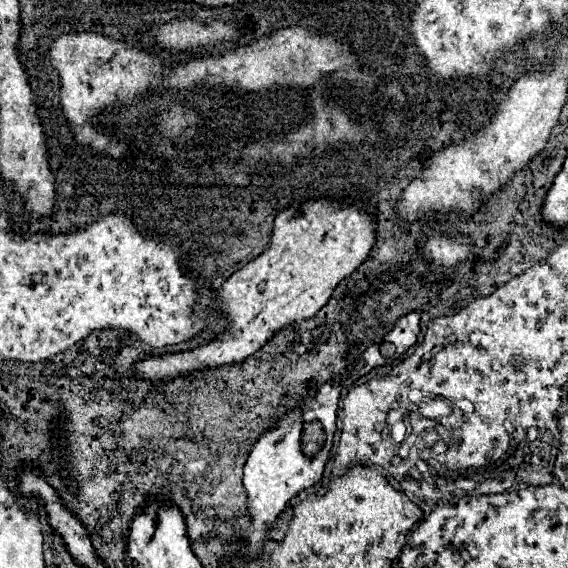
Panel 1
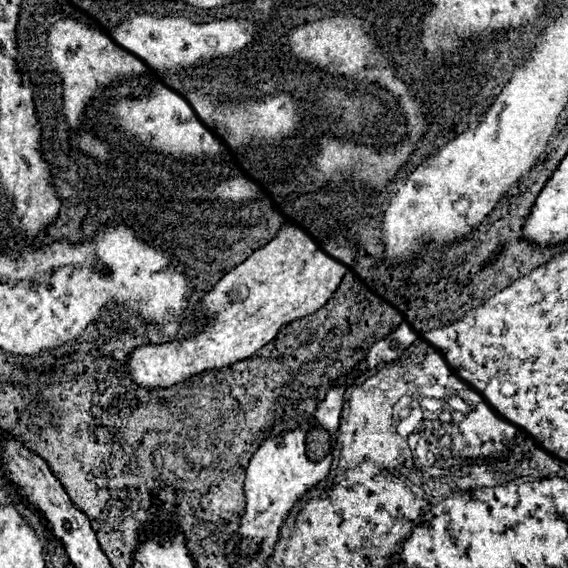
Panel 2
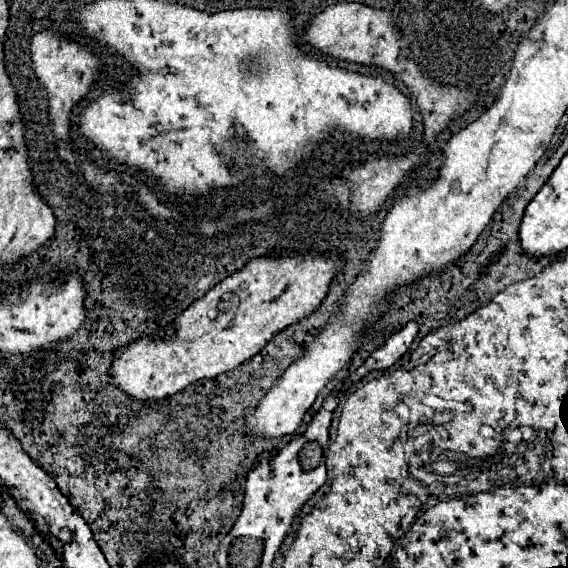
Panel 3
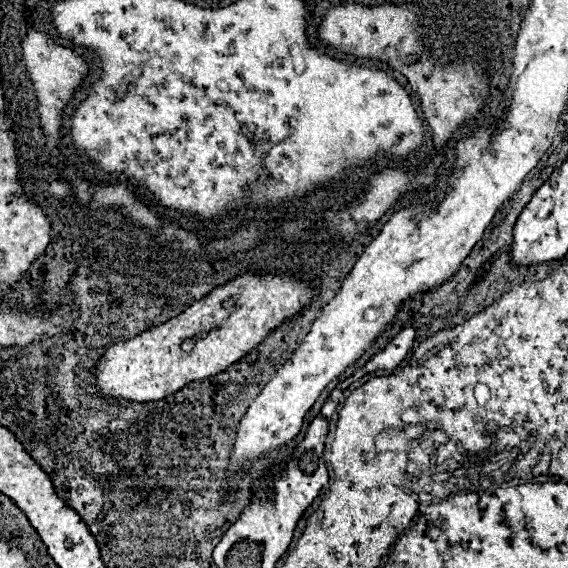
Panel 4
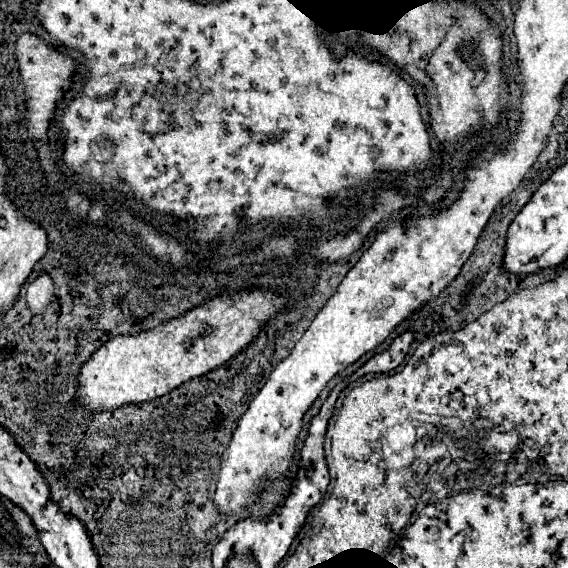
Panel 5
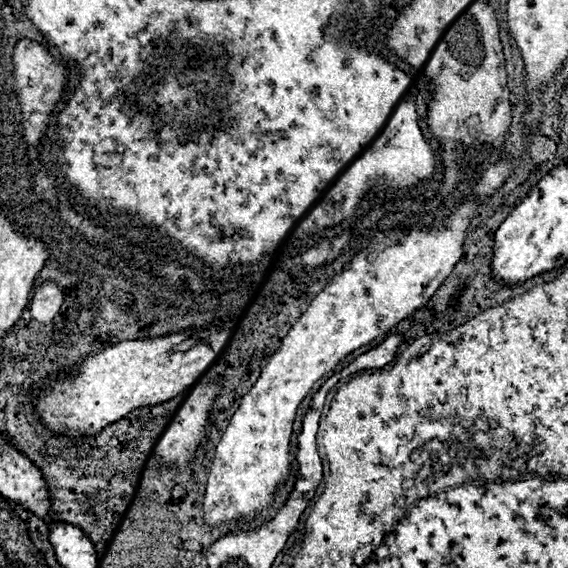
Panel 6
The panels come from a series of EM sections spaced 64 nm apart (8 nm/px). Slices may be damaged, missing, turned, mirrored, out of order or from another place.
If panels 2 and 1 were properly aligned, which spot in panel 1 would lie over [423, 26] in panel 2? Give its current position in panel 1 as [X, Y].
[428, 20]

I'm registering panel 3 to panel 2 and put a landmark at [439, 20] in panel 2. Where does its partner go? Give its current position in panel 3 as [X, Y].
[444, 15]

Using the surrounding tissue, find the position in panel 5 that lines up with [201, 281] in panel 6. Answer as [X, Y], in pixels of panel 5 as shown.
[192, 275]

